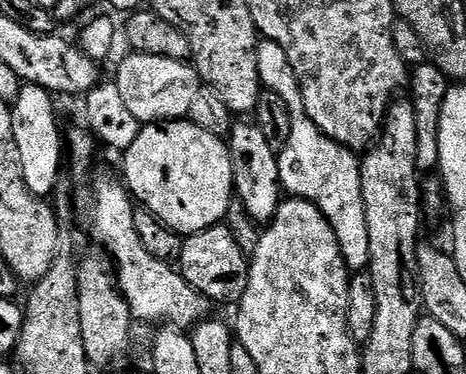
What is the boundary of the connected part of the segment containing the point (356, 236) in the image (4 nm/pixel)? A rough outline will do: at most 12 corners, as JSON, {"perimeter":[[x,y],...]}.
{"perimeter":[[259,40],[263,90],[280,95],[292,135],[283,190],[328,219],[347,269],[370,263],[355,150],[308,119],[280,43]]}

